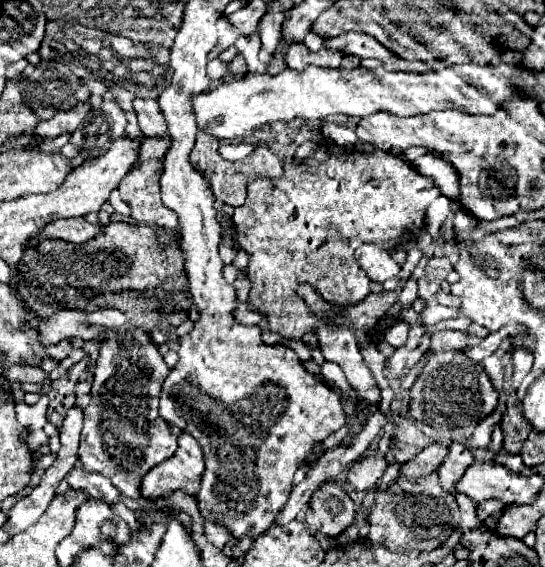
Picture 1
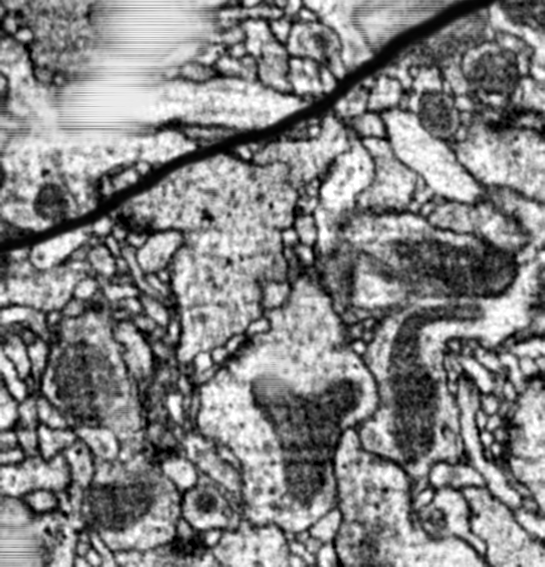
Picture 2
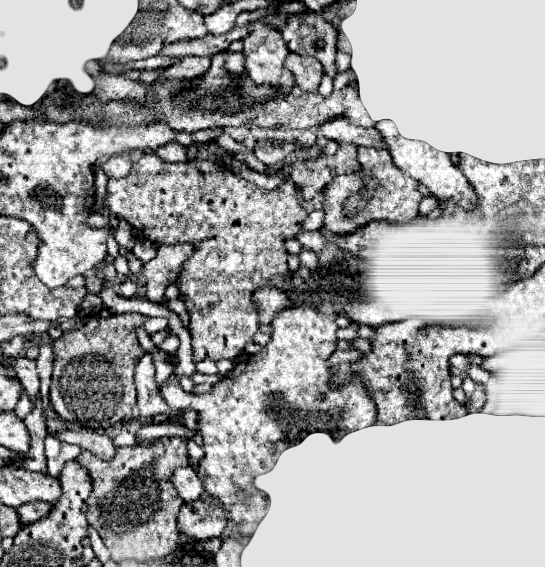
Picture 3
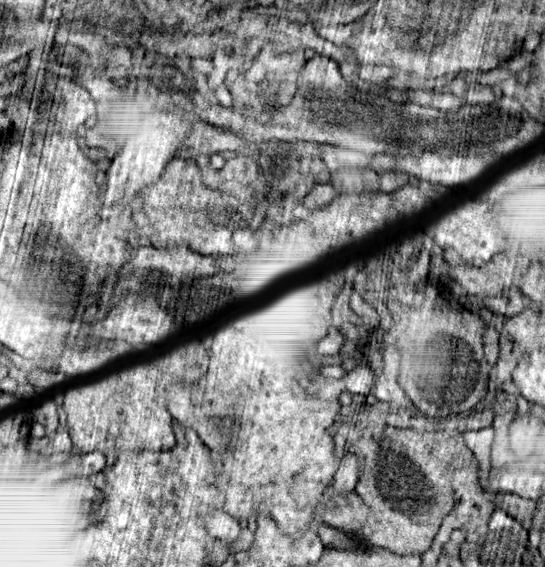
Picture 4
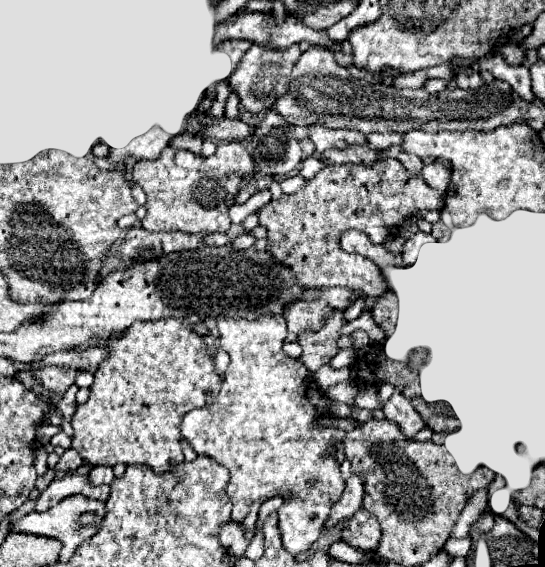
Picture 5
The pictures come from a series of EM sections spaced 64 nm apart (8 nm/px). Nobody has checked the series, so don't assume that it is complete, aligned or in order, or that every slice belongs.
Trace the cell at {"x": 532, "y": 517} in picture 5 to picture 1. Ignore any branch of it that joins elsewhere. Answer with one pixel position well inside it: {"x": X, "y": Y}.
{"x": 484, "y": 509}

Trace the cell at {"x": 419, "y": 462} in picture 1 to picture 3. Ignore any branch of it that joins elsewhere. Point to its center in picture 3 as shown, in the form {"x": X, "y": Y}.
{"x": 94, "y": 443}

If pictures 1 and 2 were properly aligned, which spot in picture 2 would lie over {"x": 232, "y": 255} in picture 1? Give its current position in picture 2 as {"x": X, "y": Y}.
{"x": 303, "y": 239}

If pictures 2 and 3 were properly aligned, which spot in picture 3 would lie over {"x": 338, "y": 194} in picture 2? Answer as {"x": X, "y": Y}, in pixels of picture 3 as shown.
{"x": 348, "y": 211}

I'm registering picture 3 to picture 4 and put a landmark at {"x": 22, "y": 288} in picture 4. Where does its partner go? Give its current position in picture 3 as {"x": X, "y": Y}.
{"x": 533, "y": 267}

